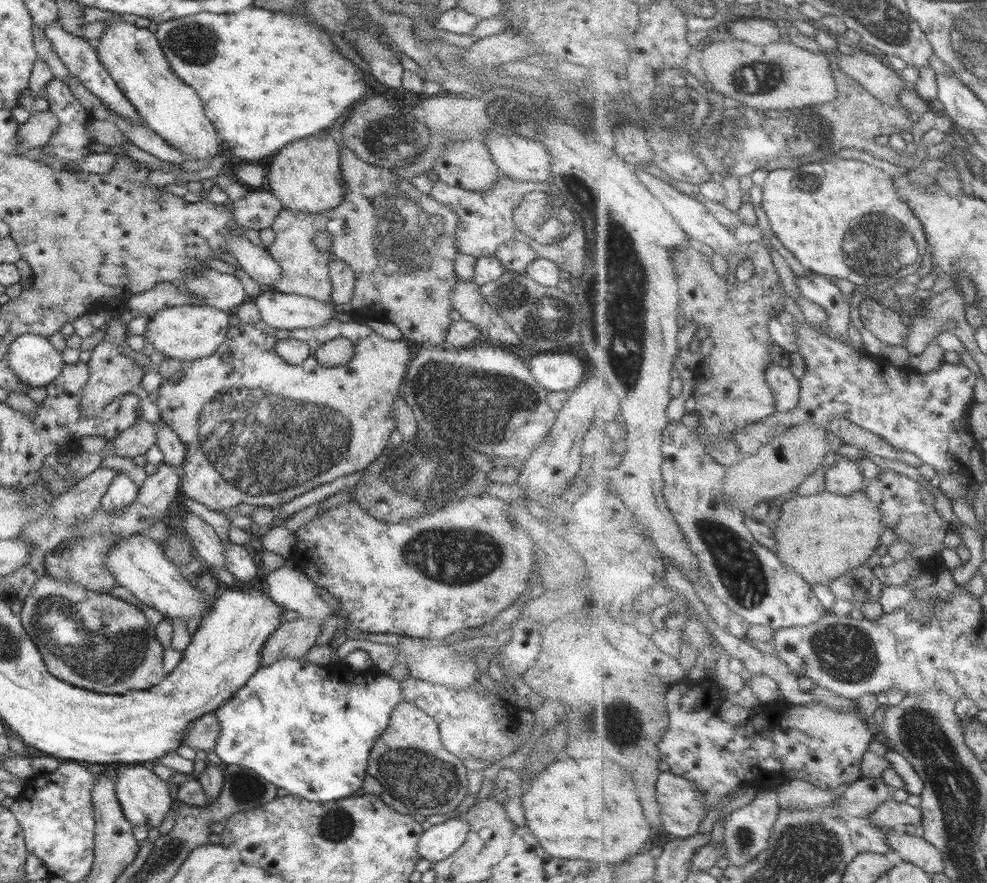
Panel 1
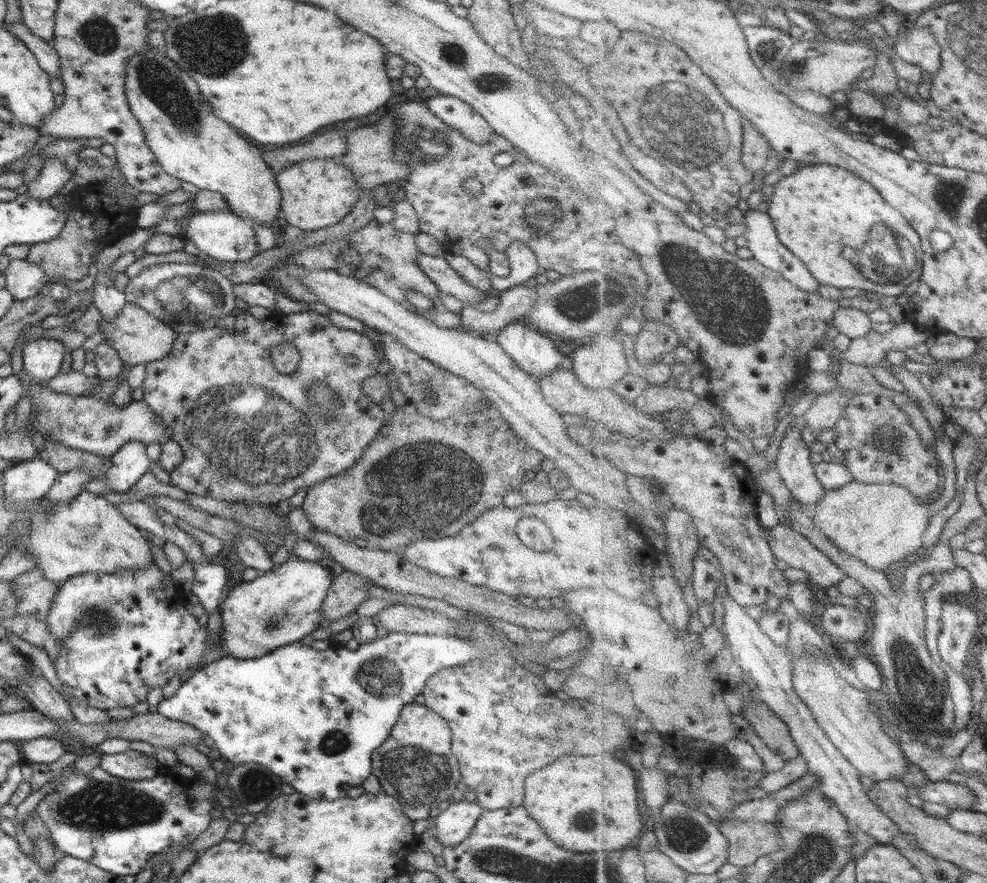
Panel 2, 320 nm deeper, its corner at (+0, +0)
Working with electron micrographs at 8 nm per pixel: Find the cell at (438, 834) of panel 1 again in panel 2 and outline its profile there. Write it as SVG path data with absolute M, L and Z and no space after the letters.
M456 801L436 816L435 827L443 847L456 846L468 838L484 808L478 801Z

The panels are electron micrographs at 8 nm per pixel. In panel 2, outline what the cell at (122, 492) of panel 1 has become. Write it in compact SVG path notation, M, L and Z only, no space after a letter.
M128 442L112 456L111 467L102 478L94 477L82 485L82 490L99 495L103 490L124 493L134 486L152 467L144 442Z

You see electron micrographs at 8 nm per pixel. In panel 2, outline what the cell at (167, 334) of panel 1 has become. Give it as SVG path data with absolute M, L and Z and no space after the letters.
M125 303L123 309L113 319L103 319L100 322L100 337L108 343L120 357L122 363L134 367L164 358L172 350L173 340L178 335L169 326L160 322L155 316L146 312L138 305Z

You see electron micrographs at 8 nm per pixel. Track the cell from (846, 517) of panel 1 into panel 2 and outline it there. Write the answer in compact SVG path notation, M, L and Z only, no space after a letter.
M854 480L842 488L827 489L827 496L809 513L816 526L842 550L862 559L872 568L884 571L924 546L924 536L933 516L927 503L918 497L901 484L868 484Z

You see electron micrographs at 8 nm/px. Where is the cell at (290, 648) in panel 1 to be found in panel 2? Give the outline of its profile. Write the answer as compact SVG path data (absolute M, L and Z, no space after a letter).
M350 570L336 576L322 605L325 625L355 612L358 606L369 598L368 589L372 584L368 577Z

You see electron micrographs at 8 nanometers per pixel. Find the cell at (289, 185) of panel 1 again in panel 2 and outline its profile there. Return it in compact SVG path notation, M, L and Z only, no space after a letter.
M322 158L303 160L275 175L282 193L281 210L287 225L306 231L317 231L340 222L358 202L359 187L351 170L336 160Z

